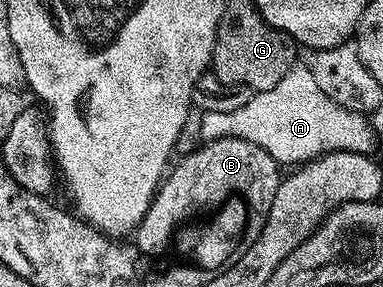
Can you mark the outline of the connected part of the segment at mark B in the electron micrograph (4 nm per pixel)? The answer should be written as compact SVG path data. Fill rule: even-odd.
M239 138L206 141L194 154L187 155L175 166L166 173L161 185L157 187L157 194L135 231L136 249L142 255L152 254L157 260L161 259L165 244L171 240L171 224L189 208L195 208L199 202L221 198L223 194L245 196L251 218L265 218L267 212L271 212L271 200L275 200L275 192L283 177L277 161L267 151Z

